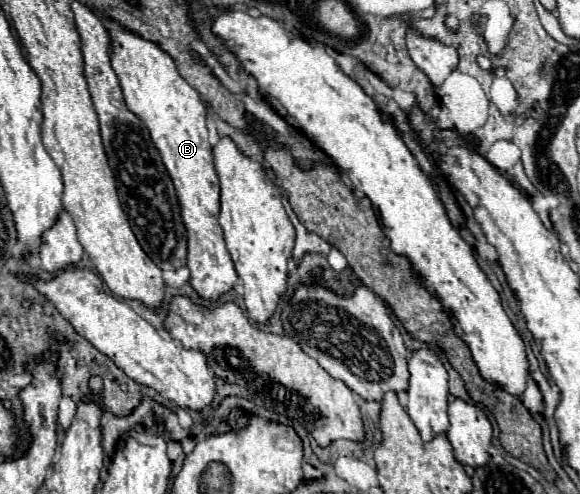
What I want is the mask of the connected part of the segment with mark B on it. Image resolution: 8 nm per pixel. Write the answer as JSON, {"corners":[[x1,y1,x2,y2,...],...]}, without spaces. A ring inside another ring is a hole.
{"corners":[[104,19,108,35,110,35,110,59,112,59,112,69,116,71,122,91,124,91,124,101,126,107,146,123,150,137,156,145,156,149,162,155,162,161,170,173,170,179,174,183,180,207,182,207,182,219,186,225,186,233,188,233,188,267,190,267,190,283,192,287,206,299,216,301,222,293,226,293,228,289,232,289,238,281,238,275,234,271,234,263,230,259,230,253,226,251,226,243,224,243,224,235,222,235,222,227,218,223,218,215,220,215,220,181,218,175,214,171,214,163,212,163,212,147,208,143,208,129,206,129,206,107,204,101,200,97,200,93,190,87,190,83,186,83,186,79,182,79,182,75,178,73,178,67,174,63,174,59,170,55,166,55,166,51,162,51,162,47,158,47,158,43,142,39,140,35,134,35,132,31,122,31,122,27,118,27,118,23,110,23,110,19]]}

